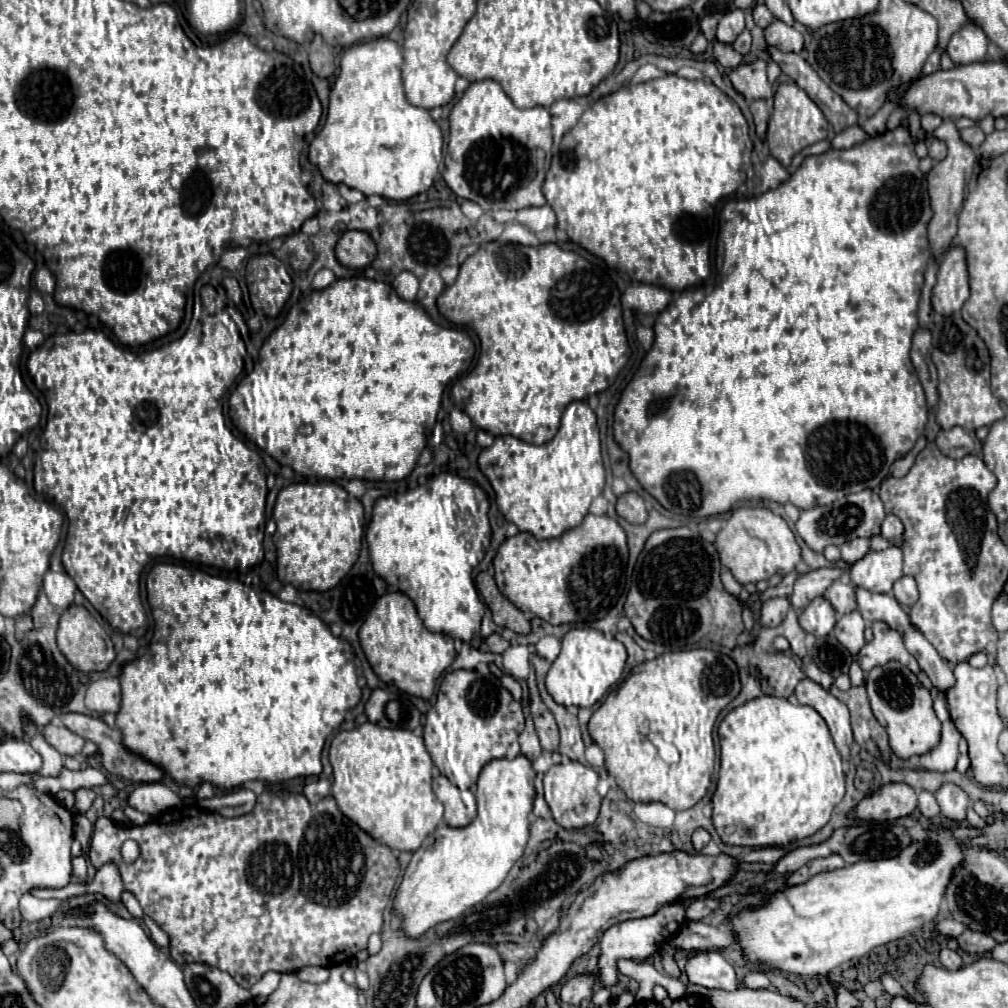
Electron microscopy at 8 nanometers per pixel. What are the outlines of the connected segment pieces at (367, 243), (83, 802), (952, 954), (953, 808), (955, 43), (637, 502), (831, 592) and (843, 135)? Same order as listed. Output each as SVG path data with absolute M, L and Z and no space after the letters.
M349 230L337 242L335 254L337 254L337 260L341 266L361 270L375 260L377 248L375 248L375 244L367 232Z
M81 788L81 790L77 790L75 792L75 804L73 804L71 812L73 814L85 814L91 808L95 798L96 794L92 789Z
M943 948L943 950L941 950L939 960L941 960L941 964L943 964L945 968L949 968L949 970L957 970L957 968L963 966L963 960L961 960L959 952L949 950L949 948Z
M943 784L937 792L935 798L941 806L941 814L945 818L949 818L951 822L963 822L965 814L967 814L967 806L971 804L969 796L965 796L965 792L961 788L957 788L955 784Z
M967 22L959 32L955 32L947 44L947 54L955 64L971 64L985 60L987 36L977 24Z
M625 492L619 500L617 500L617 514L621 518L625 518L631 524L643 524L647 520L647 510L645 510L645 502L639 494L635 492Z
M835 580L831 584L831 588L825 592L825 598L833 604L833 608L839 614L847 614L847 612L853 612L857 608L855 588L851 582L845 582L845 580Z
M851 126L851 128L845 128L843 132L839 132L833 140L831 140L831 148L851 148L859 142L867 140L867 134L863 132L861 126Z

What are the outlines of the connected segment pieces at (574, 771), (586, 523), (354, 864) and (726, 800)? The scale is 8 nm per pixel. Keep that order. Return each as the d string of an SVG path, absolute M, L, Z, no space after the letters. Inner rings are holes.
M567 762L567 764L555 764L545 772L543 788L545 788L545 802L551 808L551 814L559 826L565 830L585 828L591 826L599 816L601 796L597 794L597 772L591 766L585 766L581 762Z
M587 514L579 526L565 530L559 538L535 540L527 532L507 538L493 560L495 582L501 594L519 610L527 610L549 624L591 624L603 618L623 594L627 556L627 538L617 520L609 516Z
M263 792L261 796L257 796L257 804L253 808L253 812L239 816L239 818L225 818L217 812L209 812L203 810L199 806L191 806L191 804L183 804L179 808L171 808L159 816L155 816L149 824L145 826L119 826L115 824L111 818L101 816L95 822L95 832L93 832L93 844L89 844L89 860L91 864L99 870L103 864L117 864L119 866L119 874L123 878L125 890L135 894L135 898L139 900L143 912L161 926L163 932L169 934L171 938L171 958L183 966L183 964L191 964L191 962L203 962L207 966L215 966L219 970L229 972L237 984L241 984L243 988L251 988L257 980L261 980L261 976L269 970L275 972L295 972L303 966L337 966L343 962L349 962L359 950L367 948L367 940L371 934L379 934L383 930L383 910L389 904L391 892L395 888L397 876L399 876L399 862L393 854L393 850L385 844L379 844L375 838L371 838L365 830L361 830L357 824L353 824L335 804L333 796L327 796L325 800L311 804L303 794L295 794L289 792L281 792L281 794L273 794L273 792ZM125 840L137 840L141 844L141 856L133 862L133 864L125 864L121 858L121 846Z
M759 696L759 698L753 698L733 710L729 710L727 716L719 724L717 734L719 734L719 744L721 744L721 756L719 756L721 768L719 768L719 778L717 778L717 790L713 794L713 824L725 844L751 846L751 848L755 848L755 846L789 846L795 840L803 840L803 838L815 834L819 828L823 828L829 822L833 808L845 796L845 772L843 772L843 760L833 744L833 738L829 736L829 728L825 724L825 720L821 720L821 716L817 716L817 712L813 712L813 708L801 706L801 704L791 704L785 698Z

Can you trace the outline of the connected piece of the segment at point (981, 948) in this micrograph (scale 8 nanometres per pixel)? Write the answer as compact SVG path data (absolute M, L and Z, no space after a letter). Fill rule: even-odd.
M965 930L961 936L957 936L957 942L959 948L965 950L967 954L979 954L979 956L983 956L995 946L995 940L989 934L975 932L975 930Z

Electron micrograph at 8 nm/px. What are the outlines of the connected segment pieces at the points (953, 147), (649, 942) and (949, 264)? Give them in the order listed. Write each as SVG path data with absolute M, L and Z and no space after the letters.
M945 118L943 124L933 134L935 134L935 138L939 138L947 144L947 156L941 162L937 162L931 168L931 172L927 174L929 198L931 198L931 210L933 210L933 218L929 222L929 244L931 244L931 254L935 258L939 258L941 252L945 252L945 248L953 240L953 236L957 234L957 212L965 200L967 182L969 182L969 176L973 174L973 166L975 166L977 156L975 156L973 148L961 140L959 130L953 124L953 120Z
M675 902L675 904L667 904L665 908L661 908L657 914L649 916L649 918L639 918L639 920L627 920L621 922L617 926L611 926L603 938L601 938L601 954L597 960L599 966L599 980L605 986L617 986L619 984L619 970L617 970L617 962L621 958L627 960L647 960L651 958L665 940L673 938L677 934L677 930L685 924L685 908L683 904Z
M951 248L943 262L939 264L937 284L933 286L931 306L941 316L951 316L961 310L963 302L969 298L969 276L965 264L963 248Z

